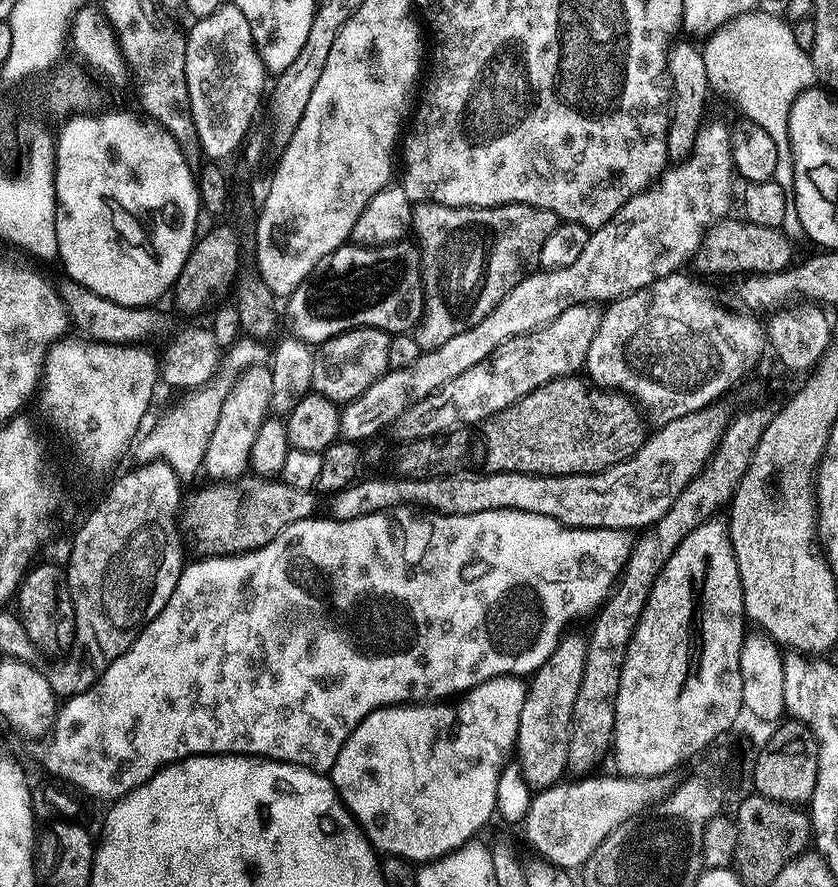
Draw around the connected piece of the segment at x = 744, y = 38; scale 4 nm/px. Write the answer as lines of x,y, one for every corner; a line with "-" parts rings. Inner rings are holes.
764,10
736,16
703,41
702,51
709,85
715,91
717,88
720,92
726,92
740,106
739,115
762,126
762,130
766,130
766,135
773,140
778,163
774,165
772,179
778,182
786,197
783,230
787,236
800,238
804,236
804,227
798,218
788,123
794,102
807,88
817,83
817,78
810,53
798,46
792,24
783,15
780,16

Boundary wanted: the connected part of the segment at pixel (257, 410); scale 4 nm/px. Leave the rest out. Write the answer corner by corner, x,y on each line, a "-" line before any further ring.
254,366
243,372
242,376
234,384
234,390
226,396
226,402
222,405
222,412
219,415
218,426
214,429
214,434
210,437
210,444
206,449
205,460
203,465
203,475
208,475
212,482
236,482
236,479
245,471
249,471
251,460
250,454
254,446
254,438
258,438
258,430
264,420
269,419
271,409
274,404
272,391
274,382
272,381
272,369
268,366

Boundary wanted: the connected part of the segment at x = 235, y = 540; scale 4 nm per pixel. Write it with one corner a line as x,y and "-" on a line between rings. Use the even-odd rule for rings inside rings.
256,478
248,488
248,496
243,496
236,486
208,486
200,488
192,497
185,499
182,504
182,528
192,539
192,544
197,548
201,557
210,556
237,556
239,552
252,552
256,548
266,546
286,526
294,526
294,522
311,520
317,515
317,493
313,489
298,490
298,486
290,486
279,478

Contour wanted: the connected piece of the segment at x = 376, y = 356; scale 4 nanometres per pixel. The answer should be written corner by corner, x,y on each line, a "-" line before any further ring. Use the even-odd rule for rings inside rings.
351,328
315,349
311,391
337,402
358,398
378,377
389,371
389,333
380,328

